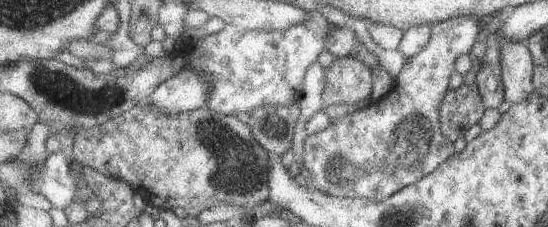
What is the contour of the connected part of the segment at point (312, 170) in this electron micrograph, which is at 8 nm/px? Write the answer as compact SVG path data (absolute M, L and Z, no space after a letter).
M474 16L433 23L428 46L416 56L405 58L402 70L384 98L371 101L362 110L333 118L330 128L320 134L309 135L304 141L302 158L306 173L310 176L310 186L338 197L362 197L371 202L380 202L405 186L418 182L454 156L454 144L442 134L438 108L444 94L448 92L448 82L455 70L456 60L460 54L472 52L472 46L481 30L481 22Z

